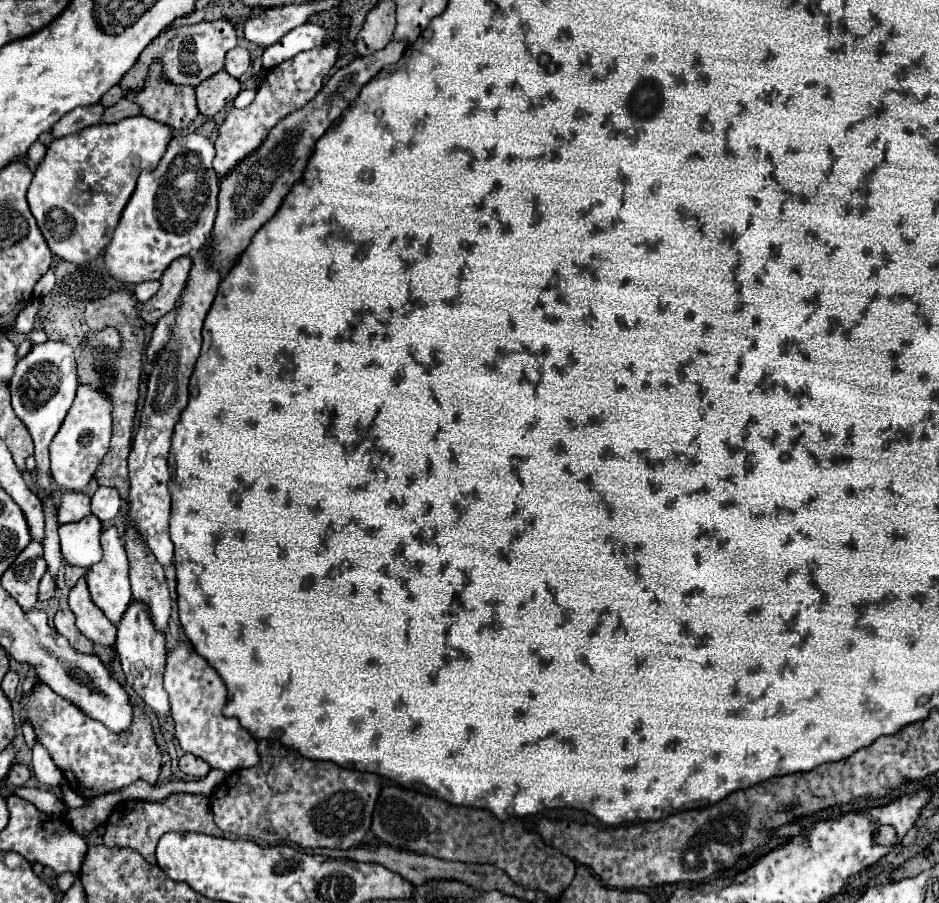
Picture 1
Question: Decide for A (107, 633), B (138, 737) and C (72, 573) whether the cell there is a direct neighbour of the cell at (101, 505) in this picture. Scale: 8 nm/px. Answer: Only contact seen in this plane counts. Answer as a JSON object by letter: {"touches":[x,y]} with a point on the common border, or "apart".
{"A":"apart","B":"apart","C":"apart"}

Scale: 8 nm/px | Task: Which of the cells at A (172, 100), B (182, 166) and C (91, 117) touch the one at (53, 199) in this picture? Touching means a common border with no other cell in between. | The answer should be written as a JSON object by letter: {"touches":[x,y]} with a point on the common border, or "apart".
{"A":{"touches":[159,122]},"B":{"touches":[133,193]},"C":{"touches":[76,132]}}

